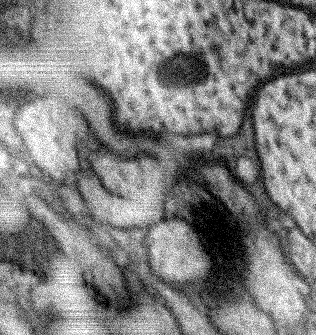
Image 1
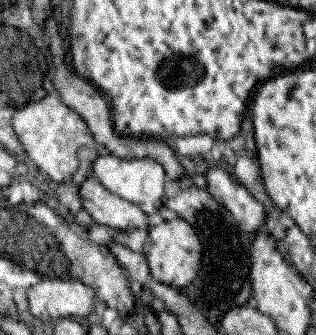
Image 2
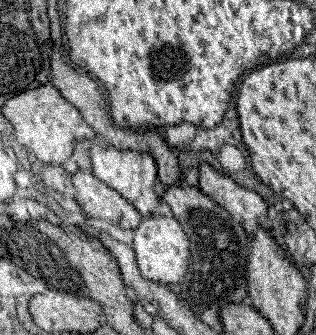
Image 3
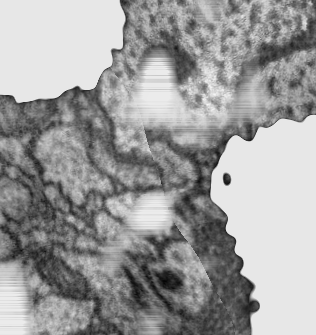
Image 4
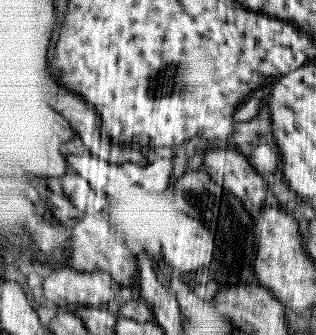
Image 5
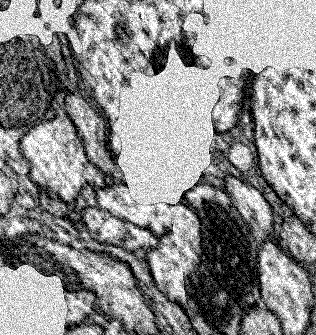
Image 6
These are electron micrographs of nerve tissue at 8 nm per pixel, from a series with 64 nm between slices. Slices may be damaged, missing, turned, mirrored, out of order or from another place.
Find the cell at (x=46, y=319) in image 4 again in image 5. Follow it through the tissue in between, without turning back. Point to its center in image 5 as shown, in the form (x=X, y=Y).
(x=64, y=287)

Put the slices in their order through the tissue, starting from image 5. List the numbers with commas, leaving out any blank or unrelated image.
5, 1, 2, 3, 6, 4

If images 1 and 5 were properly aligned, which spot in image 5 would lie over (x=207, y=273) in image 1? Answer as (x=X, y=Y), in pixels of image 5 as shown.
(x=215, y=266)

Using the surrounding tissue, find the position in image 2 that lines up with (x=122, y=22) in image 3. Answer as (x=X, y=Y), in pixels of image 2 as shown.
(x=127, y=33)

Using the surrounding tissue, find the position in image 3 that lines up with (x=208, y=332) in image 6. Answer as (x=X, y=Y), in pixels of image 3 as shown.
(x=194, y=333)

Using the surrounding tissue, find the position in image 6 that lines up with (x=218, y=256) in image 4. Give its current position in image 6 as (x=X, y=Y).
(x=224, y=254)

